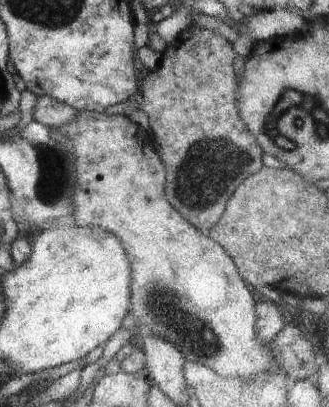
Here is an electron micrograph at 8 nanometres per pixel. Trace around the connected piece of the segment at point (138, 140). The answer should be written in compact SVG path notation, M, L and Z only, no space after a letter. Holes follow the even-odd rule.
M81 111L76 112L75 116L68 121L68 123L62 124L56 128L58 135L64 137L64 145L74 152L73 167L75 171L73 173L74 186L70 191L71 205L72 205L72 217L74 218L74 226L80 227L102 227L104 232L114 235L114 238L118 237L118 240L124 247L128 262L132 265L132 285L130 285L130 308L129 313L136 317L137 328L140 330L142 337L150 335L155 337L162 337L166 339L171 345L178 348L181 355L186 361L200 363L205 367L208 367L211 371L214 371L219 377L223 379L239 378L240 380L252 380L256 375L263 372L269 372L272 369L277 370L277 364L275 363L275 356L271 345L259 343L256 340L256 313L255 303L258 301L258 296L252 291L245 281L240 278L235 264L232 259L225 253L225 250L215 243L208 235L202 234L199 230L196 230L188 221L185 221L169 204L167 201L166 193L164 190L165 185L165 168L159 159L157 151L154 150L154 141L152 136L147 133L147 130L142 128L133 122L128 117L122 114L101 114L98 112ZM160 301L166 301L164 303L164 309L160 307Z

